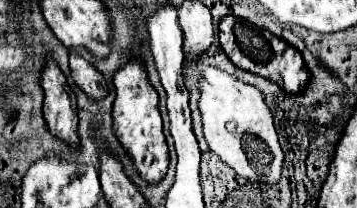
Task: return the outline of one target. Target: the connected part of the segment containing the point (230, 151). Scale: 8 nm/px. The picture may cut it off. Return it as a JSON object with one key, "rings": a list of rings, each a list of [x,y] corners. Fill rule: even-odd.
{"rings":[[[213,66],[203,68],[201,74],[201,100],[199,110],[203,116],[203,136],[213,154],[217,154],[239,176],[253,182],[273,186],[281,178],[283,150],[279,146],[277,130],[273,126],[271,110],[267,108],[263,94],[235,76]]]}

